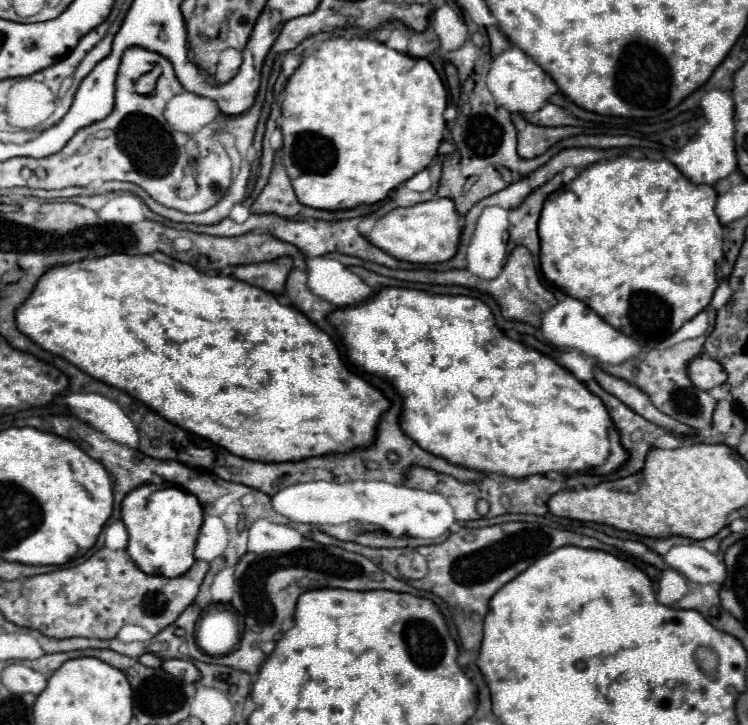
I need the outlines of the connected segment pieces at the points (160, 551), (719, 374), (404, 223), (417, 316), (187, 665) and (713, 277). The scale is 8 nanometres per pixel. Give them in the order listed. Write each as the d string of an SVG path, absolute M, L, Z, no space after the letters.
M138 486L122 500L122 522L130 536L126 552L146 574L174 578L192 568L194 546L202 526L202 506L194 494L178 486Z
M696 356L688 362L688 376L692 384L700 390L712 390L716 386L722 386L726 382L724 368L708 358L708 356Z
M432 198L410 208L394 208L386 216L382 216L372 232L364 234L364 238L398 260L412 264L436 264L446 262L456 254L460 230L462 222L456 214L454 202L450 198Z
M380 288L376 294L366 298L364 302L336 308L328 314L330 324L336 326L340 332L344 346L348 350L348 358L362 368L368 374L376 374L386 378L402 396L402 412L400 412L400 426L404 434L408 434L418 446L424 446L430 454L448 458L448 462L456 462L460 466L468 466L472 470L480 472L496 472L508 478L526 478L532 474L546 474L546 472L560 472L564 476L570 474L610 474L614 472L620 462L624 462L624 450L620 450L620 438L616 438L616 430L612 430L612 418L608 418L608 412L604 410L604 404L600 398L596 398L588 388L576 380L566 368L562 368L556 360L542 356L536 350L524 348L524 344L508 338L492 320L490 308L480 300L472 296L446 296L446 294L428 294L424 290L414 288Z
M166 658L162 660L162 668L172 674L176 680L182 682L198 682L200 672L190 660L178 660L178 658Z
M619 155L584 168L570 184L550 194L538 222L540 268L564 294L580 298L616 330L644 340L660 340L708 308L720 282L724 228L714 214L716 190L690 182L668 160Z

